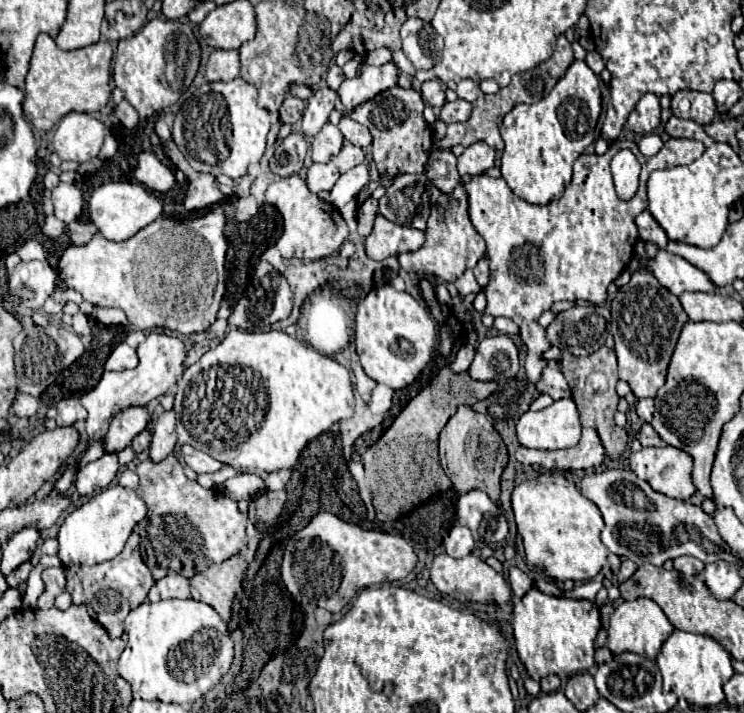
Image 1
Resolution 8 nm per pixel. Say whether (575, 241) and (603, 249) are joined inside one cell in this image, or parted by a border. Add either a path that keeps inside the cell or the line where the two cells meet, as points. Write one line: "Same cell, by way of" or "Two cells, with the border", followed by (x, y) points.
Same cell, by way of (593, 242)

